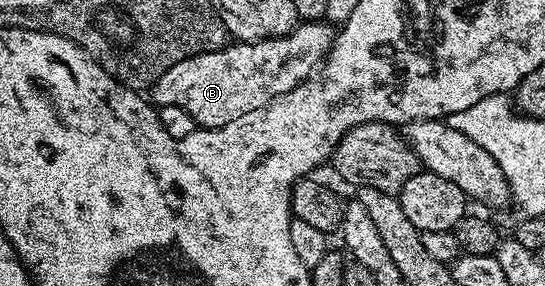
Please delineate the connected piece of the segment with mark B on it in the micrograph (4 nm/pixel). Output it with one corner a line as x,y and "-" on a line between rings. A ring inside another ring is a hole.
300,22
291,32
284,36
276,36
272,40
253,40
251,42
232,42
217,52
200,53
186,58
171,66
150,87
150,100
156,106
182,106
190,118
196,120
202,128
221,128
235,120
251,117
259,108
268,103
287,97
300,83
307,81
324,63
328,52
332,49
334,28
328,22

